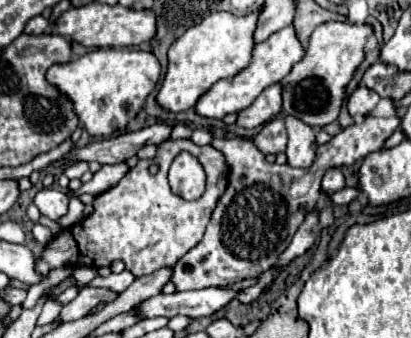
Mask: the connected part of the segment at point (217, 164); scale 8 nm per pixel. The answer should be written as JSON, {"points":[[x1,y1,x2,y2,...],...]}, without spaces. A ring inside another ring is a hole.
{"points":[[178,140,162,142,158,146,156,158,140,160,114,188,96,196,94,212,88,218,76,222,74,226,62,230,56,238,52,238,52,242,44,250,42,260,38,260,38,272,46,276,52,268,66,264,100,268,110,266,114,260,122,260,126,264,126,270,130,270,134,276,144,276,152,274,158,268,174,266,174,262,182,258,182,254,186,254,202,240,206,222,210,220,210,214,228,184,228,169,224,170,222,154,218,154,218,150,214,150,212,146,194,144,194,150,186,152,190,152,202,164,206,172,206,192,194,202,186,202,184,198,172,194,164,178,172,160,182,150,186,150,186,140,182,140,182,146,178,146],[152,164,158,166,156,174,150,174,148,170]]}

